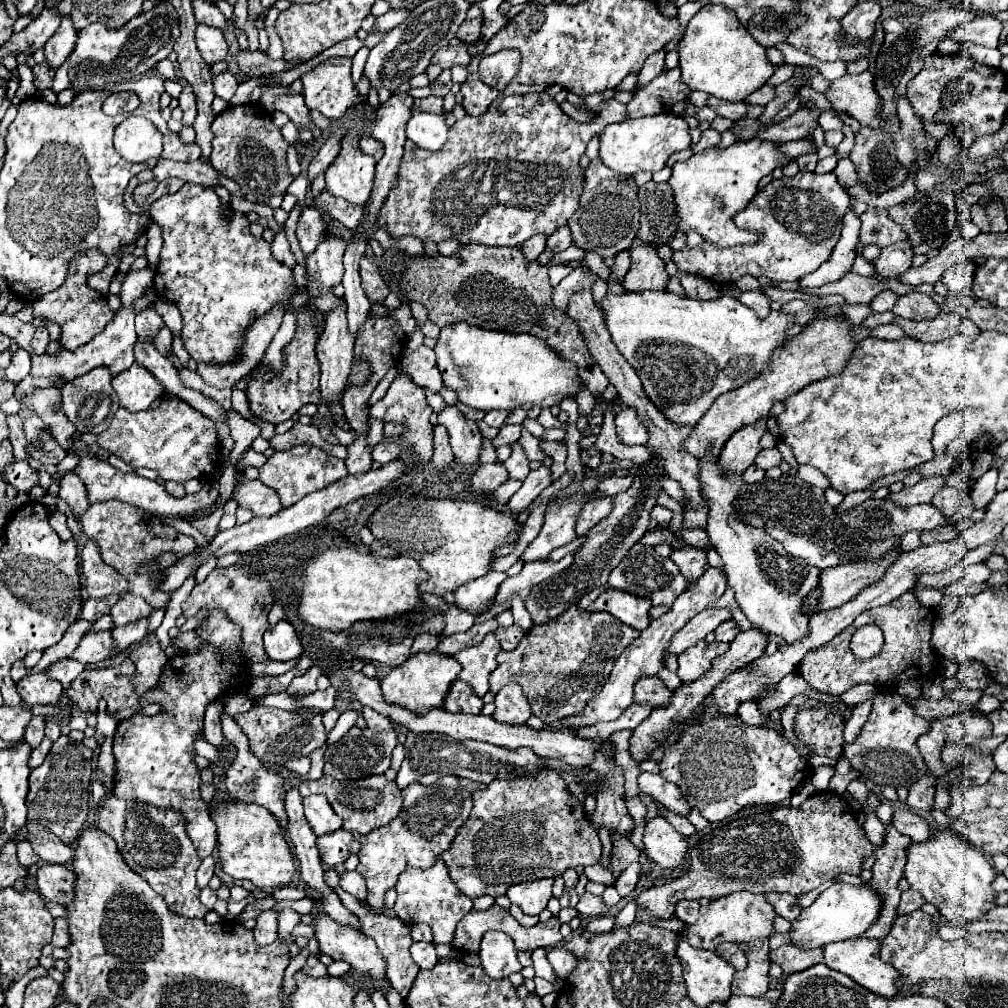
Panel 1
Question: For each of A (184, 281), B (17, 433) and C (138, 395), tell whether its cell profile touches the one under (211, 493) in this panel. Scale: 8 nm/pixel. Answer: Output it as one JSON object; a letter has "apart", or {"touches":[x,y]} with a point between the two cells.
{"A":"apart","B":"apart","C":"apart"}

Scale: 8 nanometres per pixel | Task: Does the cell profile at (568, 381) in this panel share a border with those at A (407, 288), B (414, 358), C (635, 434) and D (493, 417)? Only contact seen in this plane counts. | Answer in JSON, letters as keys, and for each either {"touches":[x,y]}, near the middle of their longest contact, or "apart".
{"A":{"touches":[523,333]},"B":{"touches":[438,367]},"C":"apart","D":{"touches":[498,409]}}

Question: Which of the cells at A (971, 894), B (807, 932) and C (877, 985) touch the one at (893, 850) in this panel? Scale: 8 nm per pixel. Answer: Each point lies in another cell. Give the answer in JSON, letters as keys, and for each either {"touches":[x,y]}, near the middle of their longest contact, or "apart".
{"A":{"touches":[906,858]},"B":{"touches":[879,908]},"C":{"touches":[870,938]}}

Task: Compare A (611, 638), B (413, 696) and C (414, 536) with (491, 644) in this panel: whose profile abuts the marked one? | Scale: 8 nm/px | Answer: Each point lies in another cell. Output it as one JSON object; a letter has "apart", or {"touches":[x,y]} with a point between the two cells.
{"A":{"touches":[493,670]},"B":{"touches":[460,666]},"C":"apart"}

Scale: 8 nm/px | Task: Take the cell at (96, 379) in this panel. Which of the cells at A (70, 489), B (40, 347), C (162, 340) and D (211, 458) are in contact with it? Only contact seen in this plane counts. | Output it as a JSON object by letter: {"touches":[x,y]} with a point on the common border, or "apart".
{"A":"apart","B":"apart","C":"apart","D":{"touches":[111,421]}}

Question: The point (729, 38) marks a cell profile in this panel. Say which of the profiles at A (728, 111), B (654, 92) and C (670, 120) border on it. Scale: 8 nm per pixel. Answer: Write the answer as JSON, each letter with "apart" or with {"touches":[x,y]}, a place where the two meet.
{"A":{"touches":[726,100]},"B":{"touches":[683,80]},"C":"apart"}

